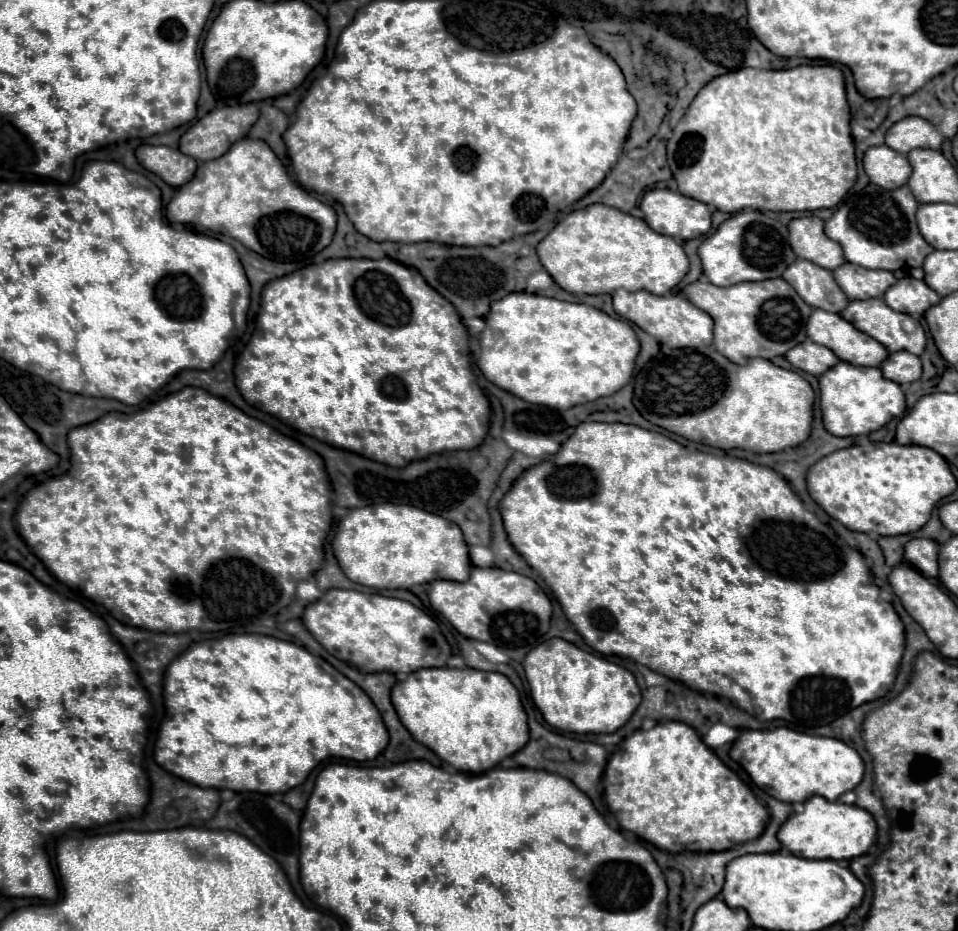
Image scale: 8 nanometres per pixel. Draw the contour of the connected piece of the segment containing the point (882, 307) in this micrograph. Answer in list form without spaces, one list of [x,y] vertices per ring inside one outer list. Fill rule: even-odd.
[[[864,299],[864,301],[850,301],[848,307],[840,313],[846,321],[850,321],[858,331],[874,337],[878,343],[888,347],[888,351],[908,351],[914,355],[922,355],[926,349],[926,333],[920,321],[906,313],[898,313],[890,309],[884,299]]]

